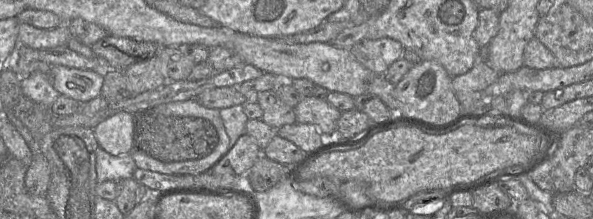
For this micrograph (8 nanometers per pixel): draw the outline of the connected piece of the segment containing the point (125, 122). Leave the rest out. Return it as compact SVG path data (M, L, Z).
M119 111L100 122L93 129L101 148L114 156L131 153L135 148L135 116Z

